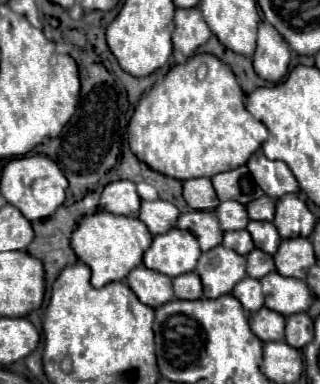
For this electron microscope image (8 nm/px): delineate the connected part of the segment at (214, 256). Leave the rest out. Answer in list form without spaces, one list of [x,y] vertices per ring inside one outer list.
[[[216,246],[204,252],[196,264],[196,274],[202,278],[204,298],[220,298],[232,292],[232,286],[246,276],[246,258]]]

